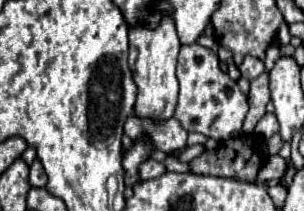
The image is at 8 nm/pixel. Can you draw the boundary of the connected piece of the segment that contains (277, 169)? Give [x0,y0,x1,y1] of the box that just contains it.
[257,153,287,185]

